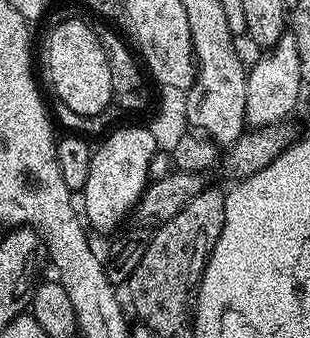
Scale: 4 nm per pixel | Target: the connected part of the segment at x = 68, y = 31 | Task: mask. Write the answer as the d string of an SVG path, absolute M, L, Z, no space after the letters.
M67 18L47 38L47 74L57 97L67 110L83 118L95 118L113 102L113 76L105 48L94 25L79 18Z

